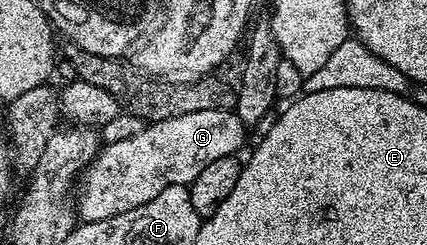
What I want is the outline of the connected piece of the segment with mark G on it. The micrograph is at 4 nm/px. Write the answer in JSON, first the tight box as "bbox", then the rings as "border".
{"bbox":[76,108,248,221],"border":[[[233,108],[209,109],[208,111],[192,111],[184,115],[169,117],[163,121],[152,121],[132,138],[123,139],[119,142],[103,144],[98,150],[98,156],[87,166],[80,177],[80,187],[82,190],[76,198],[77,220],[99,221],[100,219],[112,219],[116,215],[124,215],[124,211],[132,211],[132,207],[140,207],[148,203],[148,199],[156,199],[164,187],[176,187],[177,185],[189,186],[208,167],[208,163],[213,163],[215,159],[233,157],[239,151],[242,141],[247,140],[248,128],[237,117]]]}

